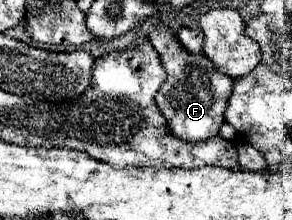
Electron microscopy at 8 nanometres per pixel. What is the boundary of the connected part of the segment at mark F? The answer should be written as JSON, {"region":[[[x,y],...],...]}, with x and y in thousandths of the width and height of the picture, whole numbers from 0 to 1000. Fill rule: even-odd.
{"region":[[[534,109],[514,136],[514,191],[548,245],[548,282],[575,336],[568,373],[527,436],[541,500],[568,536],[575,600],[630,645],[699,645],[712,627],[733,627],[767,555],[767,500],[801,364],[788,364],[774,336],[740,327],[705,255],[644,236],[616,200],[589,127],[568,109]]]}

